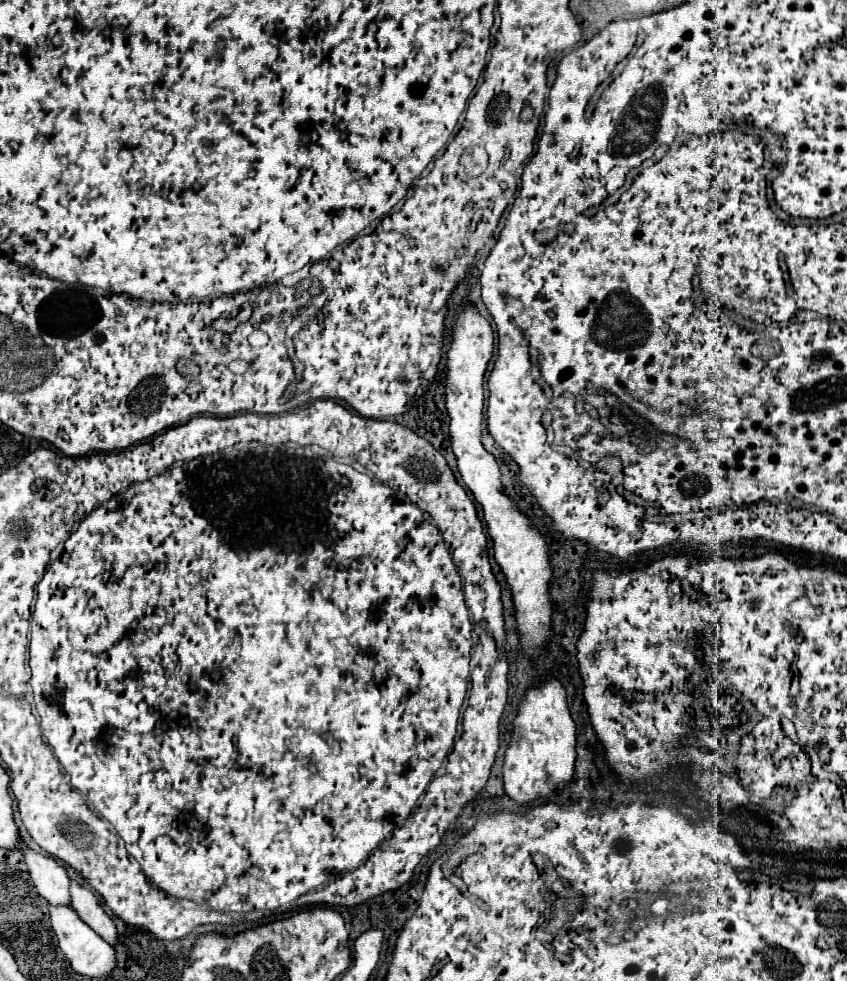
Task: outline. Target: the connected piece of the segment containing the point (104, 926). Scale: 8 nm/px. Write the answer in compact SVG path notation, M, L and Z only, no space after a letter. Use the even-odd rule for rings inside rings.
M75 880L71 882L71 898L73 898L73 910L85 920L103 940L107 940L111 946L117 944L119 932L113 922L113 918L105 912L105 908L99 904L95 894L83 886L79 886Z

